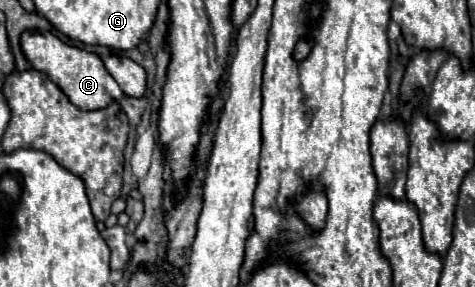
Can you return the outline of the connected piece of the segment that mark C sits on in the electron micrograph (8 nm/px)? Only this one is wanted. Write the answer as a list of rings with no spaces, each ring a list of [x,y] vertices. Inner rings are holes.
[[[24,33],[22,35],[22,51],[30,65],[50,77],[64,93],[66,97],[82,111],[96,111],[104,109],[114,101],[120,101],[124,97],[122,89],[118,89],[118,83],[106,73],[102,59],[96,53],[88,53],[84,49],[72,47],[64,41],[60,41],[52,33]]]

